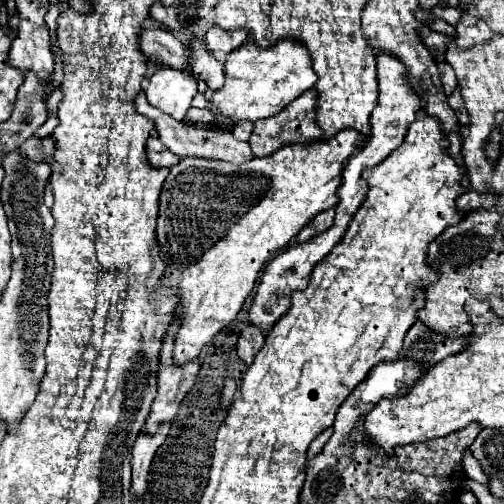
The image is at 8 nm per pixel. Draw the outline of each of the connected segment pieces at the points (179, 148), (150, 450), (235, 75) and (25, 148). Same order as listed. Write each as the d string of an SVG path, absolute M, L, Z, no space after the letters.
M138 93L136 97L136 111L140 115L144 115L146 119L154 121L156 125L156 131L160 135L160 141L176 155L192 155L192 157L206 157L206 159L226 159L230 163L244 163L248 159L252 159L252 151L250 151L250 145L248 143L242 143L242 141L236 141L232 135L226 135L224 131L220 129L196 129L184 121L174 121L172 117L168 117L166 113L162 113L160 109L154 109L148 101L146 101L146 95L144 93Z
M164 423L156 435L146 437L144 433L140 433L134 443L134 449L132 449L132 493L136 497L142 497L148 487L150 463L154 459L156 449L164 443L168 429L170 429L170 423Z
M246 41L240 49L228 53L224 63L226 83L222 89L214 91L210 105L224 119L238 121L258 121L264 117L278 115L290 101L300 97L304 91L312 89L318 81L308 51L302 49L298 41L280 41L276 47L260 49L254 41Z
M52 135L30 137L20 145L20 155L36 163L48 161L48 157L54 157L54 153L56 153L56 141Z

